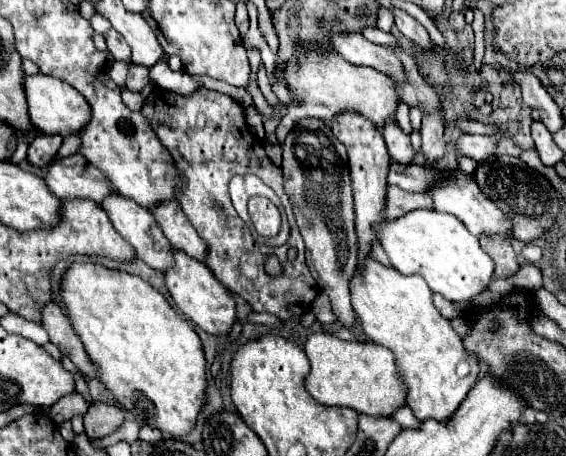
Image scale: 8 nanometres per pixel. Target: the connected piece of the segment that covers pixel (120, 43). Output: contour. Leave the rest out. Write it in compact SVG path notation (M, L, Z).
M109 30L109 32L105 32L105 42L107 42L109 52L113 54L115 60L123 60L123 62L127 62L127 60L131 58L131 50L129 50L125 38L123 38L117 30Z

